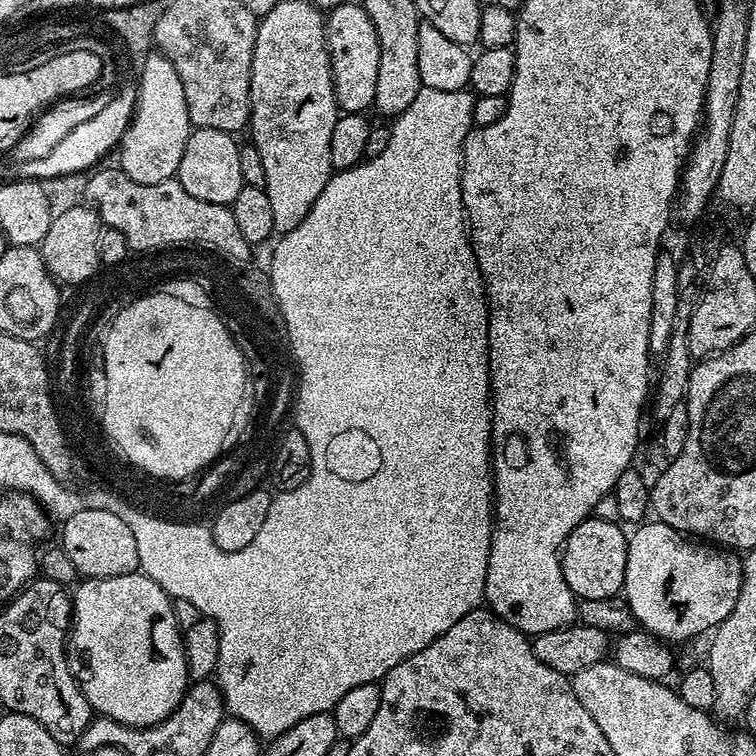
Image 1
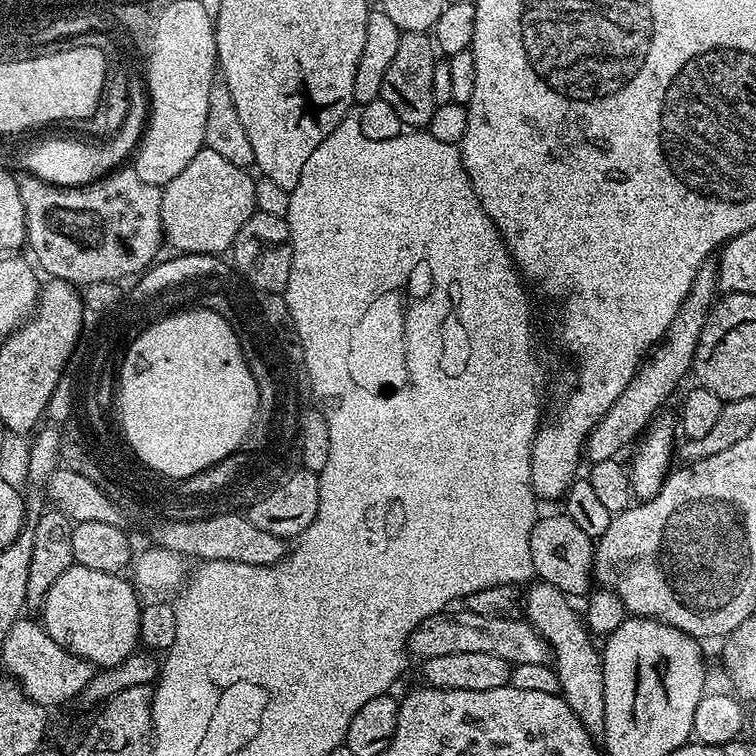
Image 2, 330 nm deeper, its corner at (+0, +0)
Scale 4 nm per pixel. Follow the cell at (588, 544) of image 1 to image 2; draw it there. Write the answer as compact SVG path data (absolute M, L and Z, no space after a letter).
M541 515L537 519L534 530L530 530L530 558L534 558L536 576L543 583L562 590L569 598L577 598L576 596L580 595L583 597L593 587L596 566L593 537L587 536L576 523L570 522L566 515Z

